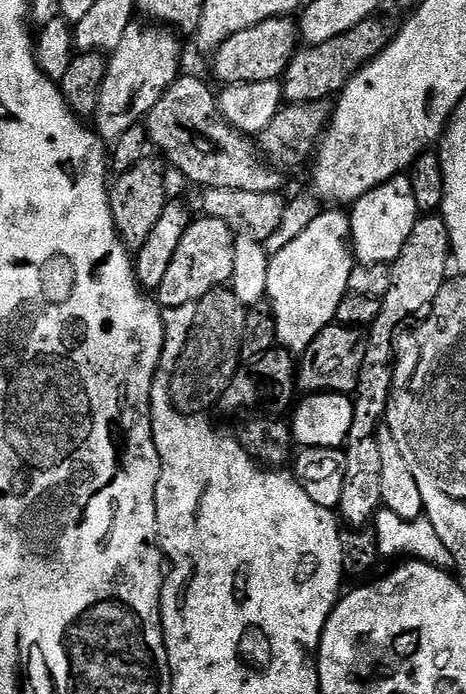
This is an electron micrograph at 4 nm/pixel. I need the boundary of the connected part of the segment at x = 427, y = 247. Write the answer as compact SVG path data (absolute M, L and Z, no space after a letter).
M436 214L424 217L421 215L396 260L390 264L392 273L386 276L386 287L382 292L384 301L381 302L380 313L376 316L376 324L380 330L392 330L388 328L406 323L411 316L419 317L431 306L438 290L446 282L444 271L447 268L450 268L450 245L443 219Z

